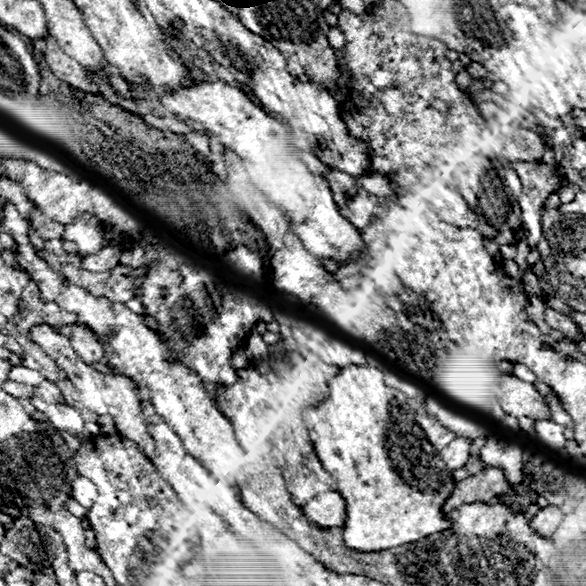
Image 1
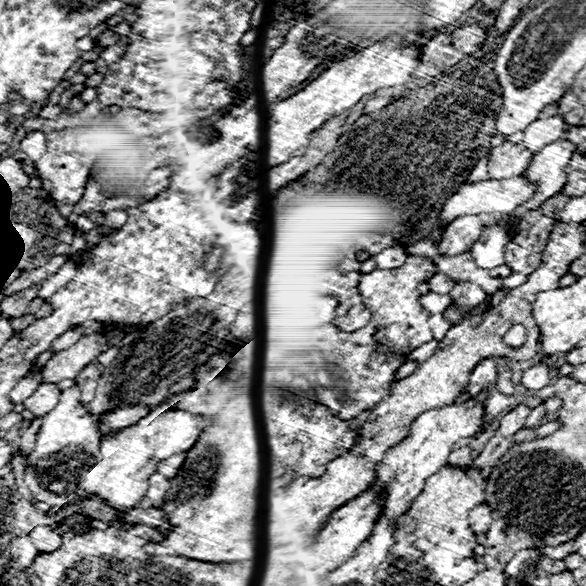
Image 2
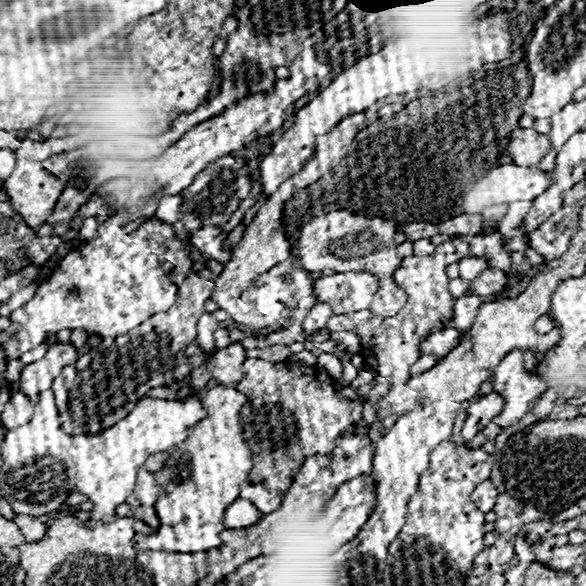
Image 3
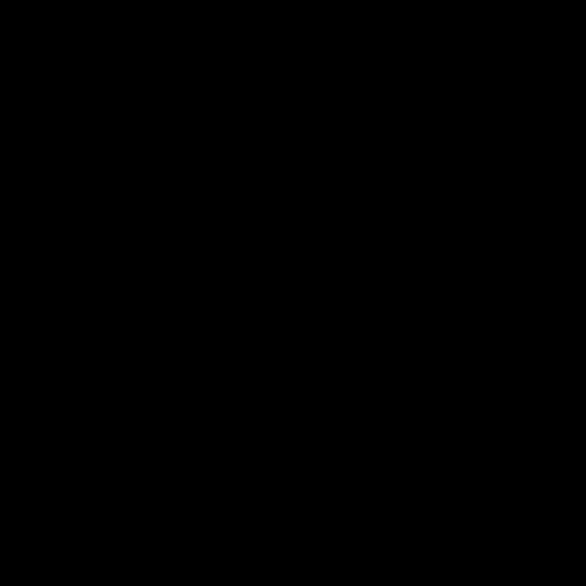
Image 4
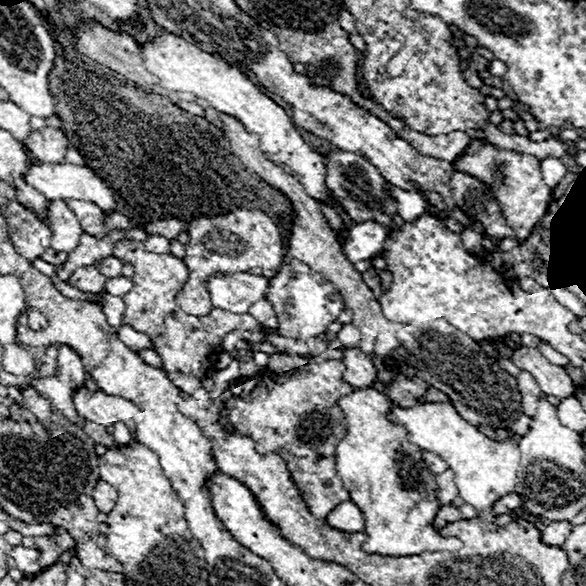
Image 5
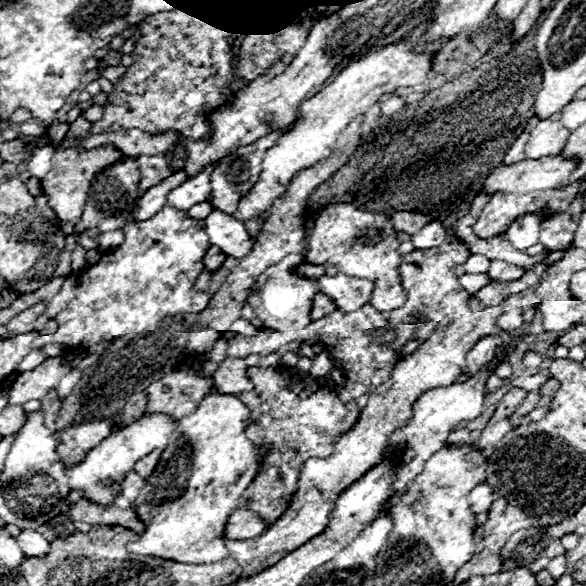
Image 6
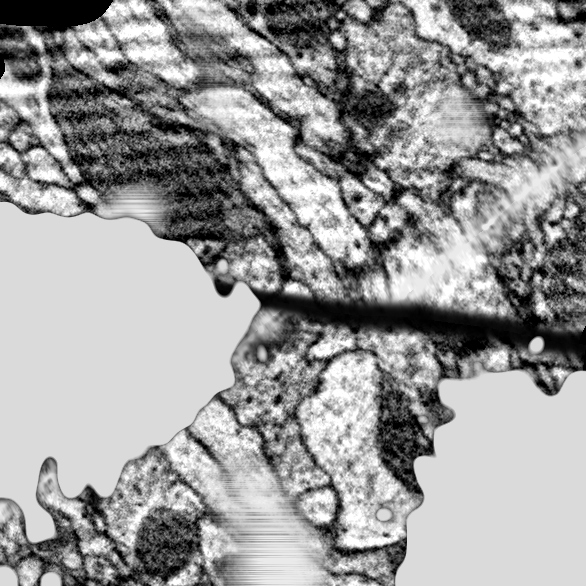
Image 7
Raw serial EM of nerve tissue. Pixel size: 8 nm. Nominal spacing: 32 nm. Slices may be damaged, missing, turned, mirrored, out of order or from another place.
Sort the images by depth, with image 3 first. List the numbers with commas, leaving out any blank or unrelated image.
3, 5, 2, 6, 1, 7

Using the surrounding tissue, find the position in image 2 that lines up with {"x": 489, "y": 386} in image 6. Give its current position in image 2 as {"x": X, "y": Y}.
{"x": 491, "y": 405}

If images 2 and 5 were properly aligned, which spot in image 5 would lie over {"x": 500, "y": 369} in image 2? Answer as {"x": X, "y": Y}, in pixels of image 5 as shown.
{"x": 52, "y": 353}

